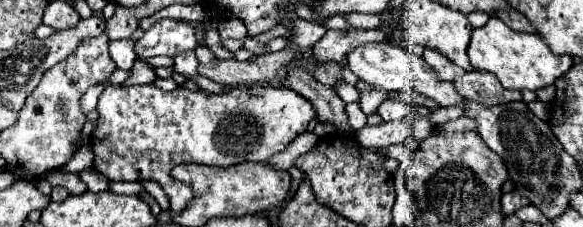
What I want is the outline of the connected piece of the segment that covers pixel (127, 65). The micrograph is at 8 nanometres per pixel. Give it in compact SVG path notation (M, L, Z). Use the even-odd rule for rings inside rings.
M122 39L110 41L109 54L113 61L117 63L119 69L131 69L135 63L134 41L131 39Z

